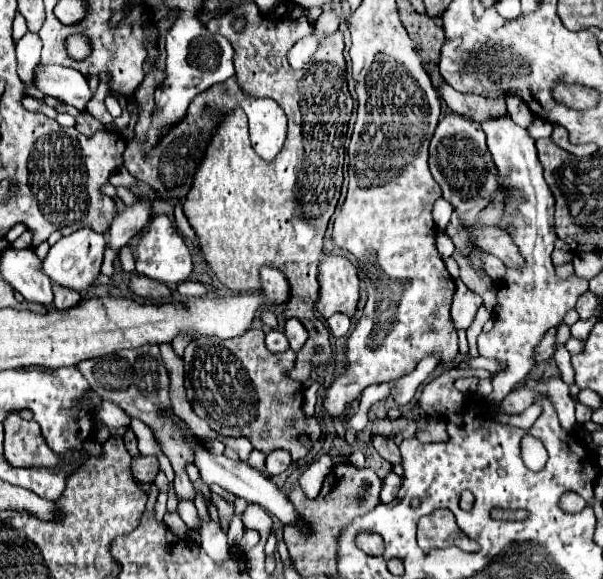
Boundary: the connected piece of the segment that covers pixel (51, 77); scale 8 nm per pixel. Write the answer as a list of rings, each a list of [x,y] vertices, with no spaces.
[[[45,66],[35,70],[37,88],[45,96],[55,96],[65,100],[69,106],[75,106],[77,110],[85,110],[87,102],[91,100],[87,78],[75,70],[75,68],[63,68],[63,66]]]

